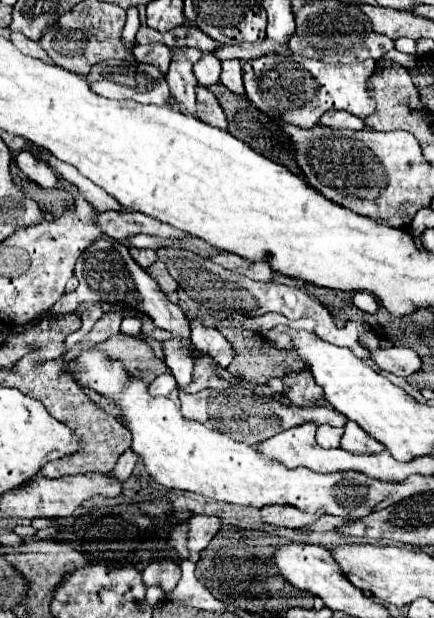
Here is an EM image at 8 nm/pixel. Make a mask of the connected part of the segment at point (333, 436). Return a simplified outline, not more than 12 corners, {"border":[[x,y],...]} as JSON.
{"border":[[321,426],[317,444],[321,448],[339,448],[343,428]]}

